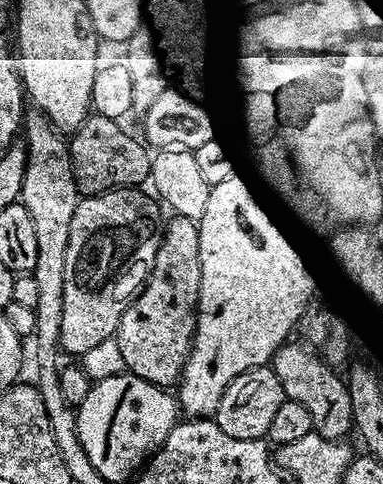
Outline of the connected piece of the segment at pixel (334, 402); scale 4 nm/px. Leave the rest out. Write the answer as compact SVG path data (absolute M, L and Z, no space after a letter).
M285 342L270 361L270 367L275 372L285 397L293 400L295 404L301 404L306 410L306 414L310 414L313 432L317 432L326 440L343 441L345 439L344 435L353 431L347 383L341 377L339 380L332 373L335 371L313 351L299 343L296 343L297 345L292 343Z

